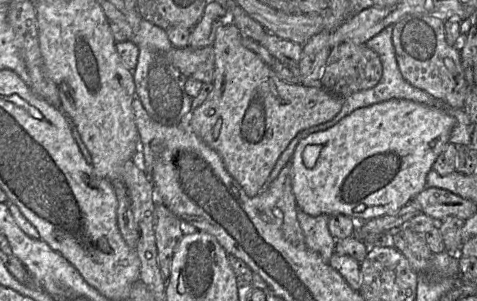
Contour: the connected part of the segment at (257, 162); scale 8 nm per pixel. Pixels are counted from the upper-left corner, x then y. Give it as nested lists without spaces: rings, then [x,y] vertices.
[[[234,24],[220,26],[212,48],[214,50],[213,90],[207,99],[193,109],[186,120],[188,127],[222,158],[228,173],[249,197],[259,194],[278,158],[301,131],[333,119],[341,110],[344,99],[319,84],[305,86],[289,84],[278,78],[254,52],[242,44],[242,34]]]

